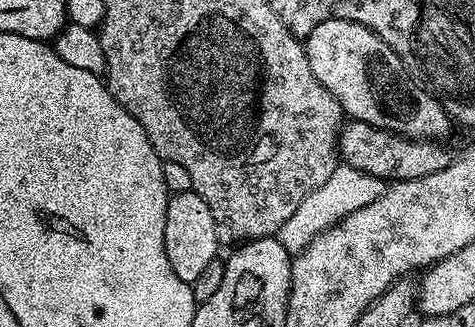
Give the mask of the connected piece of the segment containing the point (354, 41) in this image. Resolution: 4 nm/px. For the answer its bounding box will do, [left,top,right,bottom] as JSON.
[305,18,452,141]

